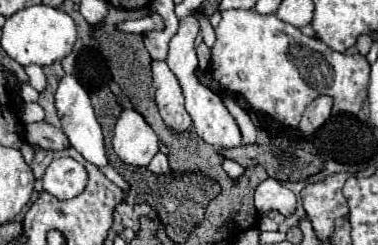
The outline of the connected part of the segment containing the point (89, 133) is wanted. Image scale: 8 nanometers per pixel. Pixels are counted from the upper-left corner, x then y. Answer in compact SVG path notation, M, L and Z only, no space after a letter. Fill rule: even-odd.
M63 76L59 82L59 88L55 92L55 108L57 108L57 116L61 120L63 132L67 134L71 146L83 154L83 158L95 166L105 166L107 164L107 156L105 156L105 144L103 144L103 132L101 126L95 118L89 94L85 92L85 88L79 84L79 80L75 76Z

